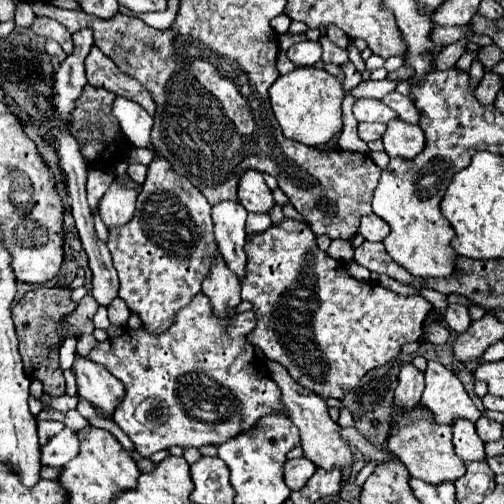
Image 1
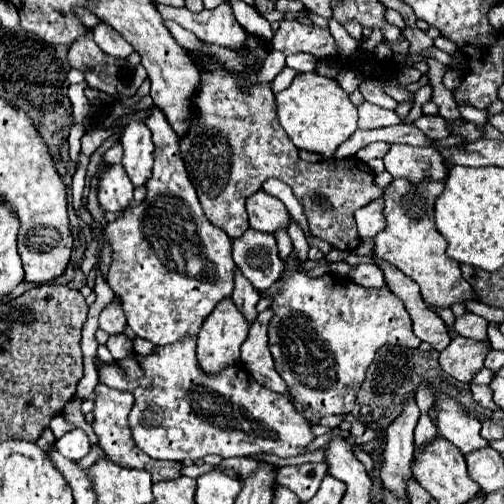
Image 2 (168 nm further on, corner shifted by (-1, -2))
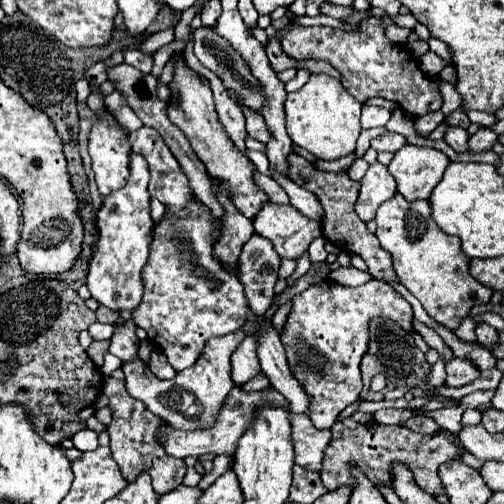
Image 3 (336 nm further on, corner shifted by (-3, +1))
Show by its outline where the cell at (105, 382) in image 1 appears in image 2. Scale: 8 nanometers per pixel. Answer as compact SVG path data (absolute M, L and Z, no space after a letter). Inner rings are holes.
M99 383L95 387L95 407L93 407L93 413L95 413L95 421L93 421L93 429L99 437L99 445L103 447L105 455L121 465L121 467L129 467L129 469L147 469L151 475L153 475L153 483L159 483L159 481L167 481L167 479L177 479L181 477L181 463L175 463L175 461L157 461L157 459L151 459L149 455L143 455L143 451L133 443L133 435L129 431L129 413L133 409L133 395L127 393L127 391L119 391L119 389L111 389L103 383Z

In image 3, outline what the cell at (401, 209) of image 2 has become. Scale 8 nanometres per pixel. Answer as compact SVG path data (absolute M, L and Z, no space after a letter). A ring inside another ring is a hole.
M395 194L383 202L377 212L377 238L393 256L393 268L401 284L423 304L425 312L439 324L455 330L469 310L491 300L491 288L483 286L469 274L469 258L463 254L459 238L441 232L431 216L429 200L403 200Z

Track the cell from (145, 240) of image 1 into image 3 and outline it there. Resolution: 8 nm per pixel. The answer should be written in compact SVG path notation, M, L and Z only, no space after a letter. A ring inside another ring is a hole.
M195 196L191 198L191 204L187 204L187 208L191 208L191 216L173 218L165 212L163 218L153 224L151 258L143 268L143 300L139 308L135 308L133 312L133 322L147 332L147 338L155 346L159 346L165 352L169 364L177 372L189 368L197 360L209 338L225 336L229 332L243 328L247 316L247 298L243 294L243 284L239 282L237 272L227 268L213 256L217 228L213 224L211 210L203 206L203 202Z

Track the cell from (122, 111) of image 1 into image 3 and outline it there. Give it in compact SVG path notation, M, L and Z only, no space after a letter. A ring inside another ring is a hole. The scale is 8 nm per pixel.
M131 152L131 176L125 188L111 192L103 200L101 210L97 212L97 226L99 226L99 246L97 254L89 264L87 274L87 288L91 296L105 304L111 310L135 310L141 302L143 284L141 284L141 270L149 256L149 242L151 242L151 216L149 216L149 164L143 154Z

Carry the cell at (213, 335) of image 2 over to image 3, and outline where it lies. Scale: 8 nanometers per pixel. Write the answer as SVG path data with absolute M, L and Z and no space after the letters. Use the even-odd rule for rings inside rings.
M239 330L227 336L217 336L207 340L199 360L195 360L191 368L185 368L183 372L179 372L173 380L159 380L157 376L151 374L151 370L143 364L143 360L135 356L131 362L123 362L121 366L125 372L127 392L131 392L133 398L145 402L153 414L163 416L163 420L167 420L177 430L207 428L213 424L215 414L219 412L227 392L233 388L231 354L245 340L245 336L247 334Z

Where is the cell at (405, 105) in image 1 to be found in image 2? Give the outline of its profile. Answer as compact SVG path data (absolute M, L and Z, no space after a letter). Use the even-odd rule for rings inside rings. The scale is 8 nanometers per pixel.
M423 115L423 117L419 117L413 125L419 127L425 135L429 135L433 141L437 141L437 139L447 139L447 137L451 135L449 123L447 123L443 117L439 117L439 115L435 115L435 117Z

